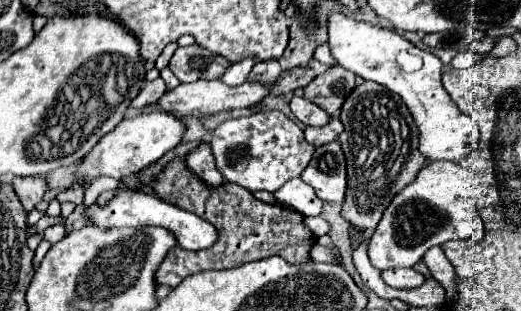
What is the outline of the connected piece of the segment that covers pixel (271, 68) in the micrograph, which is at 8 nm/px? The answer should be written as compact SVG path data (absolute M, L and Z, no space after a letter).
M271 59L271 61L259 61L259 63L255 63L255 67L251 69L249 79L271 83L271 81L275 81L275 79L279 77L279 73L281 73L281 69L279 69L277 59Z

